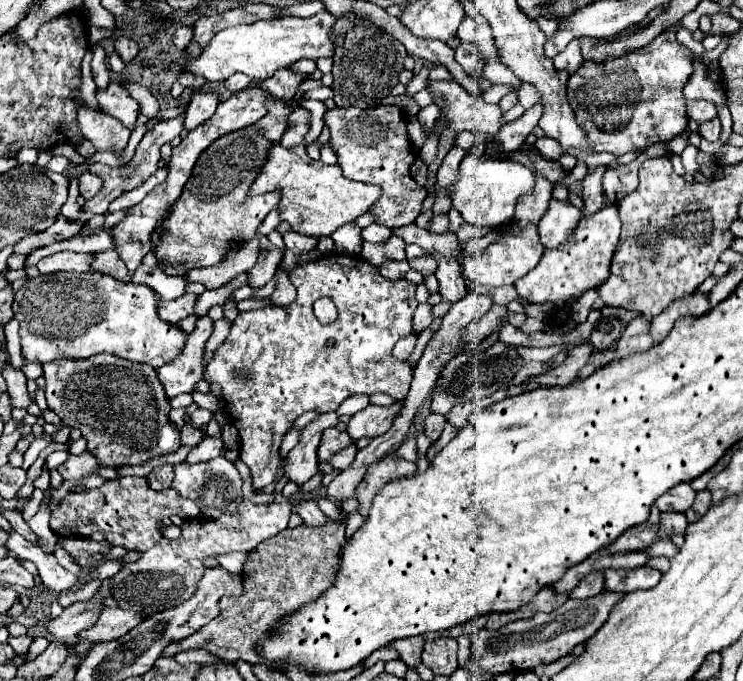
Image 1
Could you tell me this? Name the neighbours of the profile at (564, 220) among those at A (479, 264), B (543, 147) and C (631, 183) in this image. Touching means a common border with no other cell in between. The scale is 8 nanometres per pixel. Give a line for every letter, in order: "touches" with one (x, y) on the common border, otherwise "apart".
A: touches (539, 238)
B: apart
C: apart

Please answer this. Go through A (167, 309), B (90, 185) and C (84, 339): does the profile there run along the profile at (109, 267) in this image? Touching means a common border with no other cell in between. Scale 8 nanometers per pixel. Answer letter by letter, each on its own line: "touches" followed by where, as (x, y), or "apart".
A: apart
B: apart
C: touches (109, 275)

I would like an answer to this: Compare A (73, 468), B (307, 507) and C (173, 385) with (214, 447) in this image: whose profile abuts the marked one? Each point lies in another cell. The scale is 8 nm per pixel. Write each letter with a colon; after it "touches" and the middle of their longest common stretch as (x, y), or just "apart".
A: apart
B: apart
C: apart

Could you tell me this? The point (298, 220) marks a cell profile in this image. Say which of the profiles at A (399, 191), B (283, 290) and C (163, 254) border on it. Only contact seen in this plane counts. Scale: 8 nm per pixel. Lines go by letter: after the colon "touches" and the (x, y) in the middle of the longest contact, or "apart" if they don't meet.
A: touches (362, 182)
B: apart
C: touches (257, 177)

